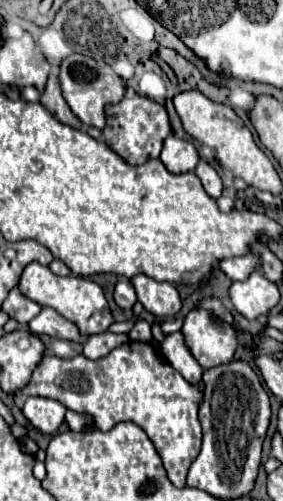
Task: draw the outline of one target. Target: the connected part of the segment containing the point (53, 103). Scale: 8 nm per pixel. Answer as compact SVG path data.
M52 73L52 75L48 77L46 89L44 89L40 101L42 101L42 105L44 105L58 121L62 121L64 125L70 125L70 127L74 127L74 129L80 129L80 127L82 127L80 119L72 113L72 109L68 107L68 103L66 103L64 97L62 97L60 83L58 83L58 75Z

